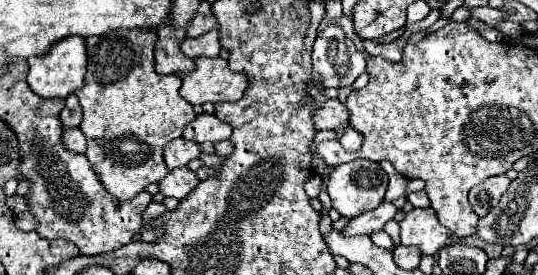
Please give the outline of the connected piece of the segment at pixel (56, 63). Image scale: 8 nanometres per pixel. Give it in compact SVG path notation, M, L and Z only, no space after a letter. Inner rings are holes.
M71 35L65 37L61 41L57 41L55 45L49 47L49 51L45 55L39 57L29 57L29 75L27 75L27 83L29 87L41 95L41 97L69 97L73 91L81 89L81 85L85 83L85 71L87 71L87 51L85 51L85 39L79 35Z

